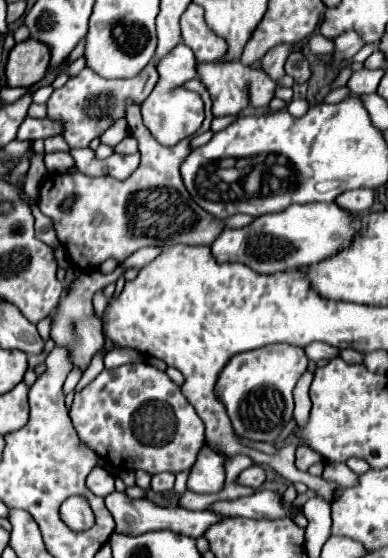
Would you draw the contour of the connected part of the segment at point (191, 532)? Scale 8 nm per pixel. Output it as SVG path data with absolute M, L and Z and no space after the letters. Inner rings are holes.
M112 492L104 500L106 500L106 508L112 512L112 516L116 520L116 532L130 534L130 536L144 534L144 532L150 532L150 530L172 530L176 534L198 538L206 532L206 528L210 524L222 520L222 516L214 516L214 512L210 512L210 510L194 512L194 510L186 510L186 508L180 508L180 506L164 506L162 508L162 506L156 506L154 502L150 502L148 498L132 500L132 498L126 498L126 494L120 494L120 492Z

